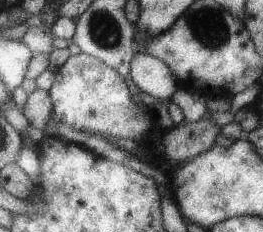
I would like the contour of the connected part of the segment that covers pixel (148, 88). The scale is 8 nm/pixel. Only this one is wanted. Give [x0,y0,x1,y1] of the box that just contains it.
[130,52,180,101]

